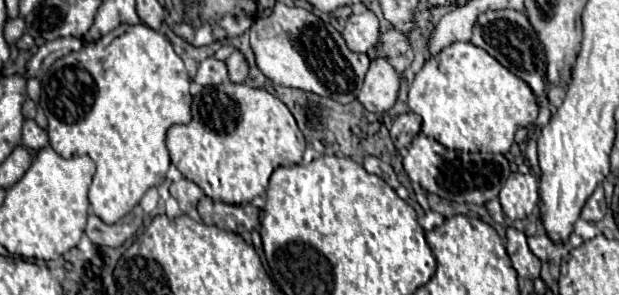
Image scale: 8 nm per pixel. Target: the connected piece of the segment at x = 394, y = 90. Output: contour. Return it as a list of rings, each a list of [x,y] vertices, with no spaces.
[[[378,58],[370,64],[364,86],[358,94],[358,102],[368,112],[386,112],[394,106],[398,98],[398,88],[400,88],[398,72],[388,64],[386,58]]]

